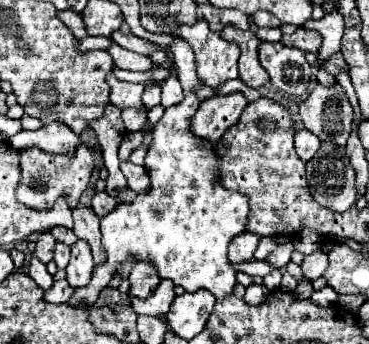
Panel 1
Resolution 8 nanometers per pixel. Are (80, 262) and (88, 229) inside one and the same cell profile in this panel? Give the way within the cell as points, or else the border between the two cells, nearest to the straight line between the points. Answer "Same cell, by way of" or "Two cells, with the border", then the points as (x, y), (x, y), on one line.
Two cells, with the border (77, 239), (83, 238), (86, 239), (86, 242), (90, 243), (90, 248), (92, 249), (95, 265)

